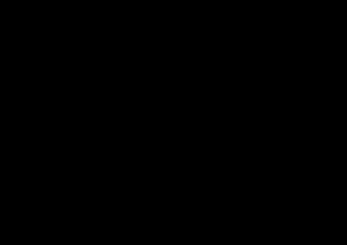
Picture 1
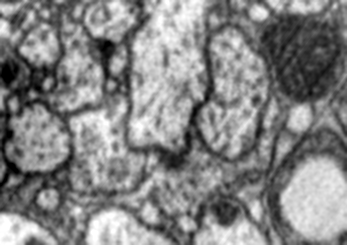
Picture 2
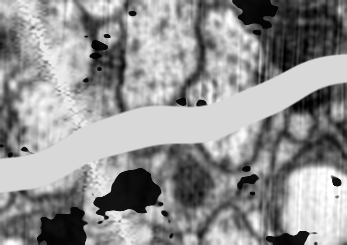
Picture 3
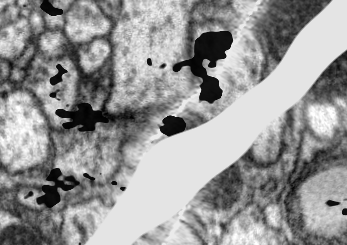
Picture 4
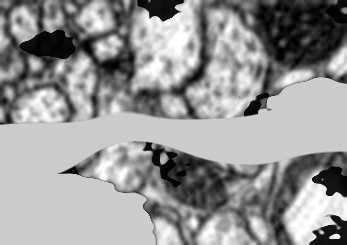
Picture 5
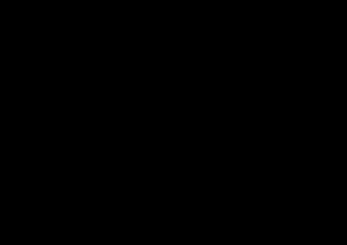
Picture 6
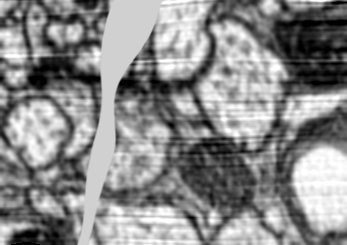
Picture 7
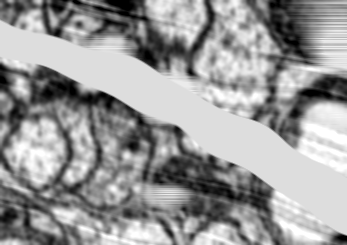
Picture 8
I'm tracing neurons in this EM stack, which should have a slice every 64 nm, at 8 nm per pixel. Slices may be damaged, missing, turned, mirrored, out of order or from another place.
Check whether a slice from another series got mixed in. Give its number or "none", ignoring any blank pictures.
none

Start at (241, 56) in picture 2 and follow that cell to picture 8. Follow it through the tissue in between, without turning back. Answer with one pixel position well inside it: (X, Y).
(235, 63)

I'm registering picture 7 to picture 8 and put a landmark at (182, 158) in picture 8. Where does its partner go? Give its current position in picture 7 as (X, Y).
(214, 139)

